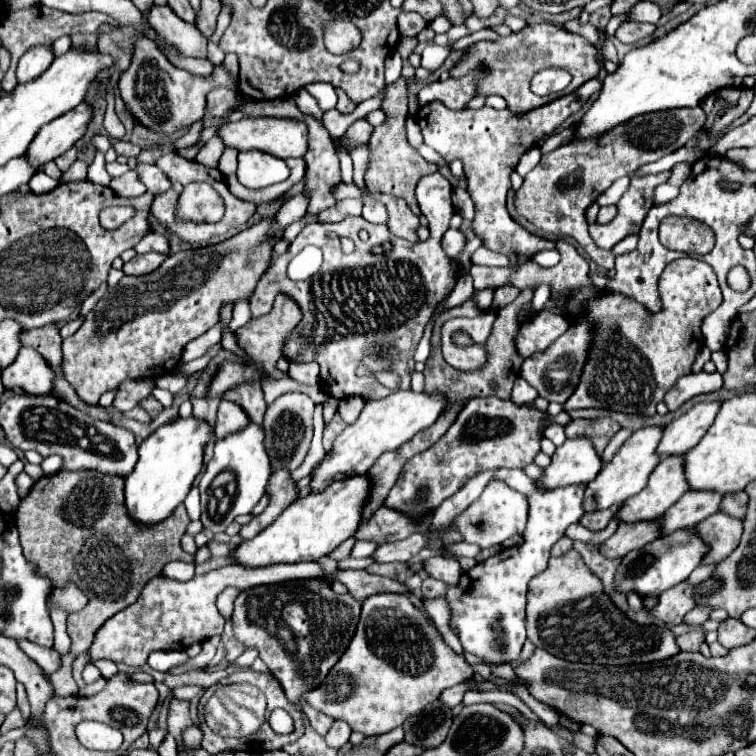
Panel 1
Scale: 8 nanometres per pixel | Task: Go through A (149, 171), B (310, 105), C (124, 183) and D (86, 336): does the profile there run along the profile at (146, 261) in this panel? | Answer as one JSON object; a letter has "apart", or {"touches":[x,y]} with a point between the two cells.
{"A":"apart","B":"apart","C":"apart","D":{"touches":[148,273]}}

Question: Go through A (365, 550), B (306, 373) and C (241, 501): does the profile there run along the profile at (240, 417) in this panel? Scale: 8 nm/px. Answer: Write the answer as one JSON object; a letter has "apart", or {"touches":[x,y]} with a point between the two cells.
{"A":"apart","B":"apart","C":{"touches":[233,432]}}

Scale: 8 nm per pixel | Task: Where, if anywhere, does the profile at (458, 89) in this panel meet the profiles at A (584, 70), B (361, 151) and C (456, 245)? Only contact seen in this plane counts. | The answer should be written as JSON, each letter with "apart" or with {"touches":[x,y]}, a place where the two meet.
{"A":{"touches":[474,80]},"B":"apart","C":"apart"}

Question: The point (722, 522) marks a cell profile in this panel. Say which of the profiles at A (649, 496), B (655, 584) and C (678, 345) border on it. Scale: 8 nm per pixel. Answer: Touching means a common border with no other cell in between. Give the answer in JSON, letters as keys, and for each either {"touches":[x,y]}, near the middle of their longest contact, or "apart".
{"A":"apart","B":{"touches":[703,540]},"C":"apart"}

